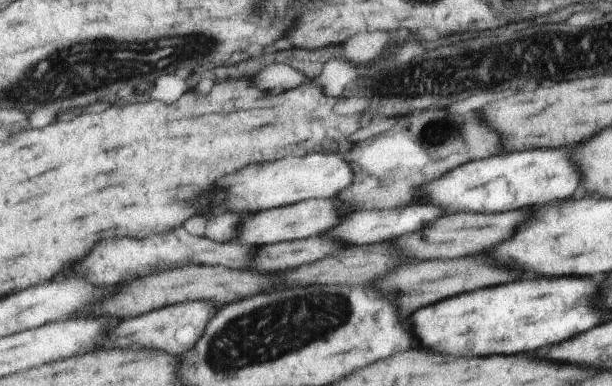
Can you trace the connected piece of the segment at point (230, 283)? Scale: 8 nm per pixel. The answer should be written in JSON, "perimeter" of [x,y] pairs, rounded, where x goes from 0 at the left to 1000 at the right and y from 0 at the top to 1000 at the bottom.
{"perimeter":[[[302,692],[289,702],[266,702],[243,718],[230,718],[224,728],[204,733],[194,754],[172,780],[158,785],[149,801],[152,821],[224,821],[243,811],[250,801],[263,801],[270,790],[286,790],[299,780],[325,780],[325,775],[351,775],[355,790],[371,790],[387,775],[413,764],[426,738],[436,738],[440,723],[417,702],[381,702],[368,692]]]}

